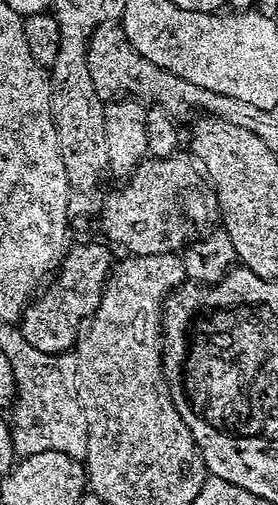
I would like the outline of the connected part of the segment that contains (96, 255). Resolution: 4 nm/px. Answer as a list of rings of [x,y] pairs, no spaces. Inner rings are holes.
[[[100,243],[77,244],[74,248],[72,245],[56,269],[57,281],[50,286],[49,292],[42,291],[26,304],[19,327],[23,338],[27,338],[27,342],[31,342],[35,350],[68,352],[76,345],[83,325],[99,306],[101,291],[105,288],[105,282],[115,263],[115,256],[109,253],[110,245]]]

